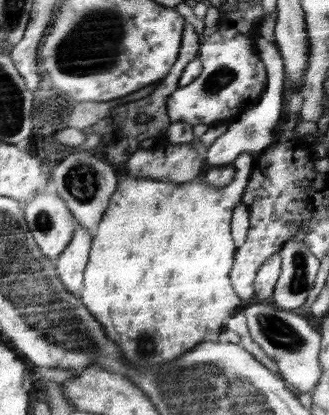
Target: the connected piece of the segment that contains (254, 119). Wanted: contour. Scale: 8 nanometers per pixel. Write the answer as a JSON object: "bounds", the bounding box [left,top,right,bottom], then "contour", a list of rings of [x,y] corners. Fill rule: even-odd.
{"bounds":[207,35,285,167],"contour":[[[258,35],[255,48],[259,58],[266,66],[265,90],[255,107],[241,114],[233,122],[221,127],[222,134],[216,138],[207,153],[207,160],[214,167],[234,164],[234,160],[241,152],[248,152],[251,156],[260,155],[260,152],[265,151],[271,142],[276,142],[273,131],[279,124],[279,116],[281,116],[281,108],[283,108],[283,86],[285,86],[283,58],[281,58],[279,50],[275,48],[275,40],[274,42],[267,42],[267,39]]]}

